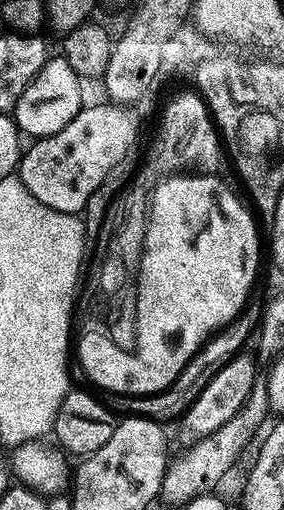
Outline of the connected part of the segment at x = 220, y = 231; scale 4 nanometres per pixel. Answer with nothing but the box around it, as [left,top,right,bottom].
[76,174,258,396]

